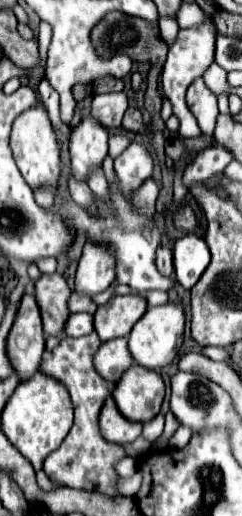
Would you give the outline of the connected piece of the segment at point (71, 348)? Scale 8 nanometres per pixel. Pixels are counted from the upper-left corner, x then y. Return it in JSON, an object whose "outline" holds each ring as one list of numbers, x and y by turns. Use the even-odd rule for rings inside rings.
{"outline":[[86,335,80,339,66,337,60,341,60,345,54,351,46,351,40,363,40,373,54,377,62,385,66,385,72,405,74,405,74,425,70,433,66,435,64,443,60,449,50,453,44,461,44,471,50,477,52,483,60,483,72,489,82,489,82,491,94,491,102,493,106,497,122,497,116,489,118,485,118,473,116,473,116,463,128,457,126,449,118,443,110,443,100,435,98,427,98,417,104,401,112,395,114,383,106,381,96,373,94,367,94,355,100,347,98,335]]}

